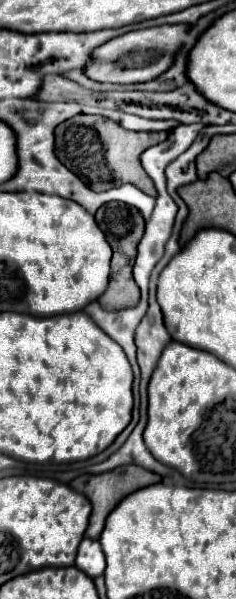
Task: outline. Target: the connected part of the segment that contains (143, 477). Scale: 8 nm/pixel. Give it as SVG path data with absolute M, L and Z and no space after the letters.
M119 466L111 472L105 472L105 474L81 474L77 476L71 486L77 490L77 492L83 492L91 504L93 504L93 512L91 512L91 520L89 520L89 528L85 532L87 538L99 538L101 532L103 532L103 526L105 526L105 518L109 516L109 512L131 492L143 488L143 486L151 486L151 484L159 484L161 482L161 476L159 474L153 474L141 466Z

